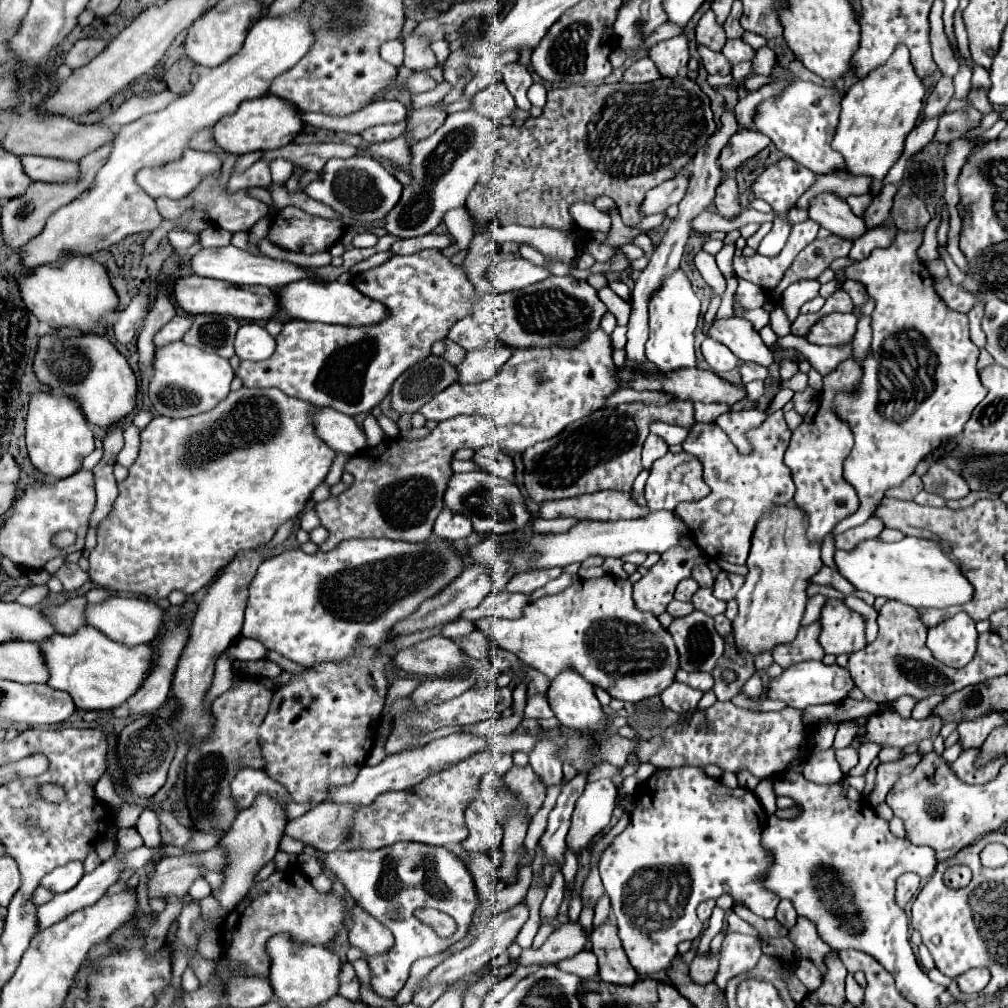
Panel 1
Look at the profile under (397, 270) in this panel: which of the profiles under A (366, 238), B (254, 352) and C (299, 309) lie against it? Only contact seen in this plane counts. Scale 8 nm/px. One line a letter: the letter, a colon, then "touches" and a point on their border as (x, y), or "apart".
A: apart
B: touches (264, 359)
C: touches (348, 325)

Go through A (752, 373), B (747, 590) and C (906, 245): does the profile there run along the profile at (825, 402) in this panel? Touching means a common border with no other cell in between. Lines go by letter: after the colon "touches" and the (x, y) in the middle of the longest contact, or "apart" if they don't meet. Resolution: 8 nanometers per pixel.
A: apart
B: touches (806, 532)
C: touches (851, 428)

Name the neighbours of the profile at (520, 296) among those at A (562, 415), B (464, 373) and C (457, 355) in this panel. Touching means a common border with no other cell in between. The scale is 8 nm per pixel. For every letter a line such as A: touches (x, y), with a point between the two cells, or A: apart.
A: touches (557, 344)
B: touches (507, 345)
C: apart

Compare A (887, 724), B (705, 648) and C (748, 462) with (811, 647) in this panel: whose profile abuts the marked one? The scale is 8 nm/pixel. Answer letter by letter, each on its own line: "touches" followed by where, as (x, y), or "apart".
A: apart
B: apart
C: apart

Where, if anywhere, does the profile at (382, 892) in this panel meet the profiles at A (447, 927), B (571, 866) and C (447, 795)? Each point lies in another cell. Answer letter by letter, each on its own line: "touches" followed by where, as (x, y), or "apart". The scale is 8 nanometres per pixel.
A: touches (431, 926)
B: apart
C: touches (393, 843)

